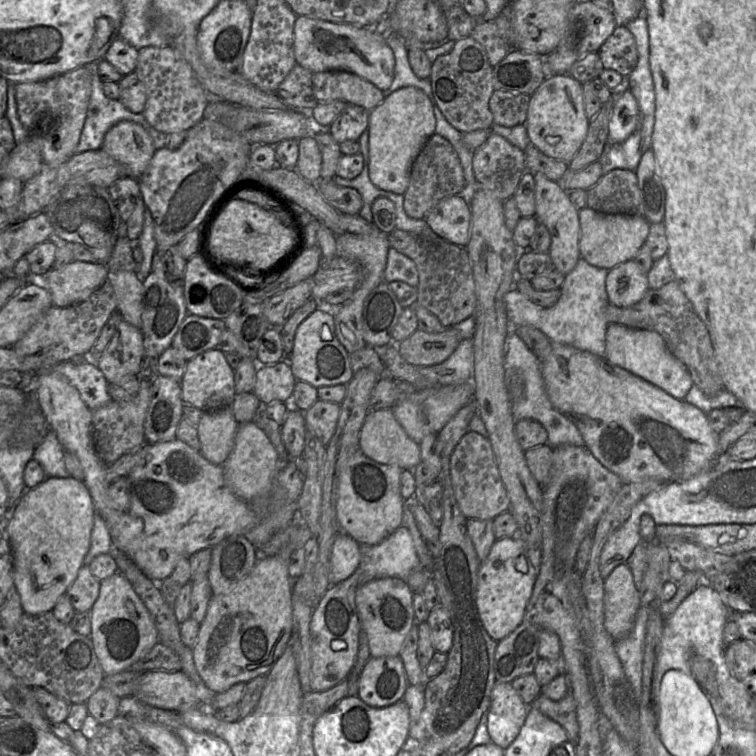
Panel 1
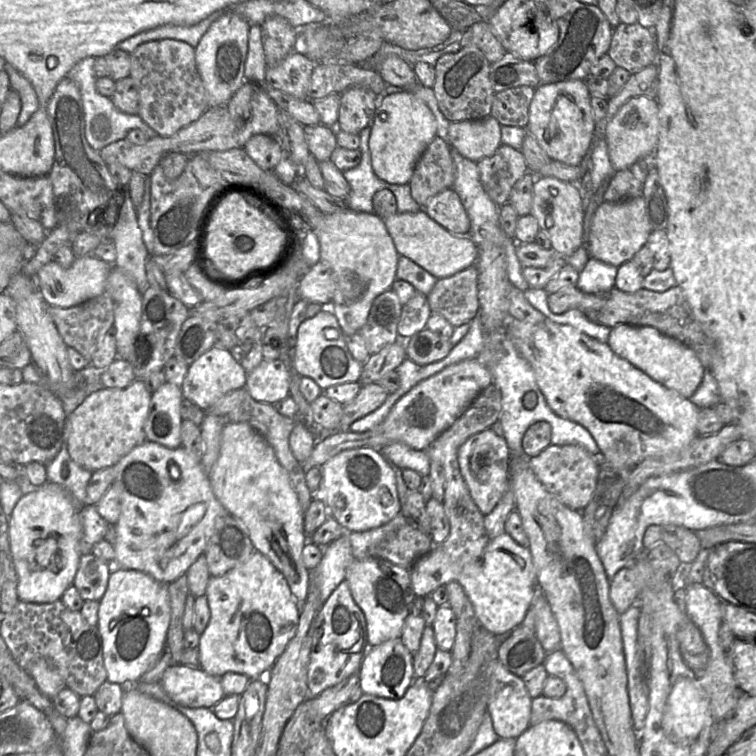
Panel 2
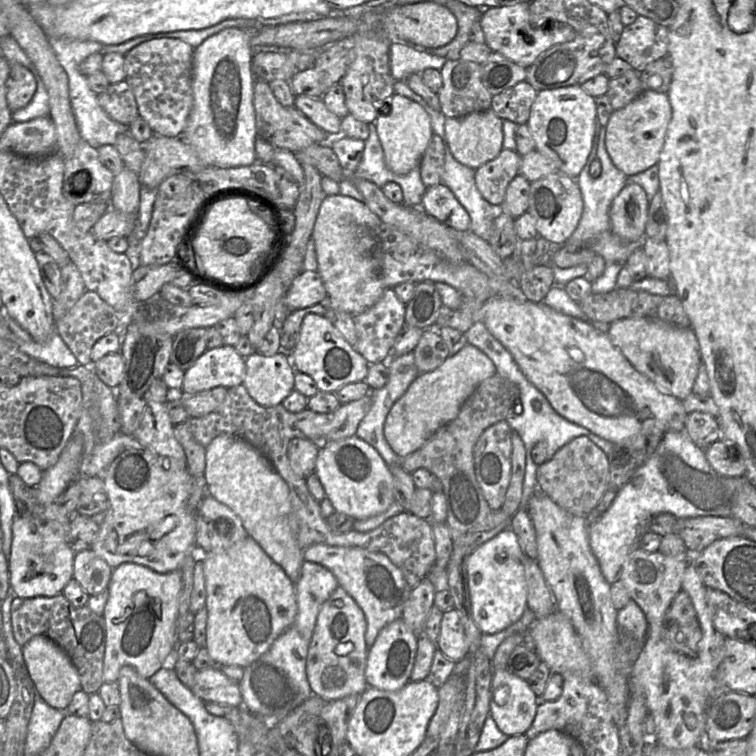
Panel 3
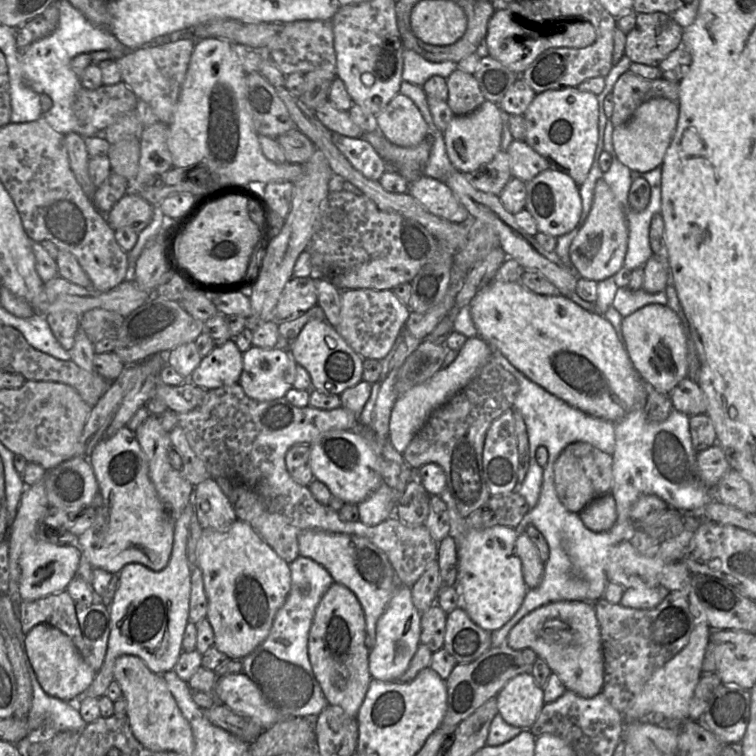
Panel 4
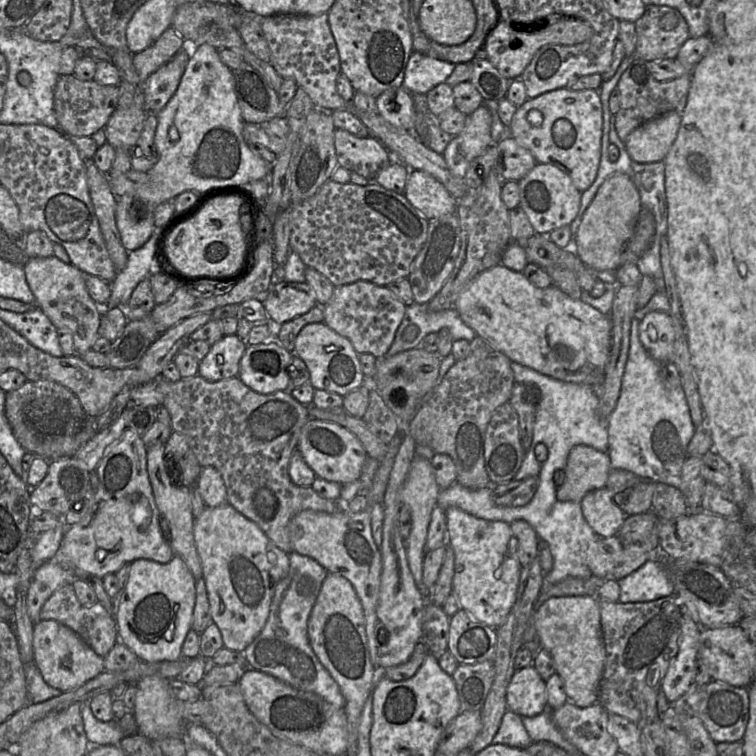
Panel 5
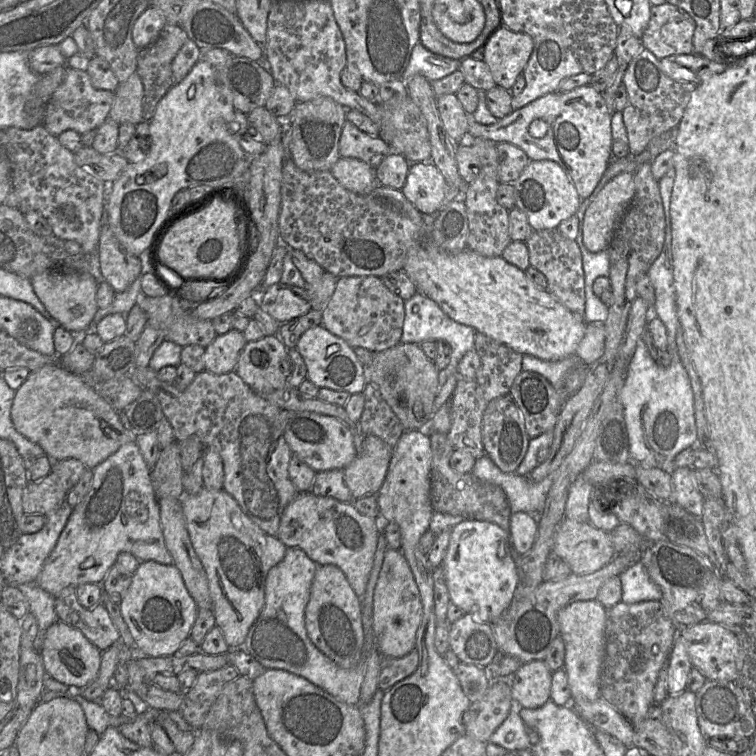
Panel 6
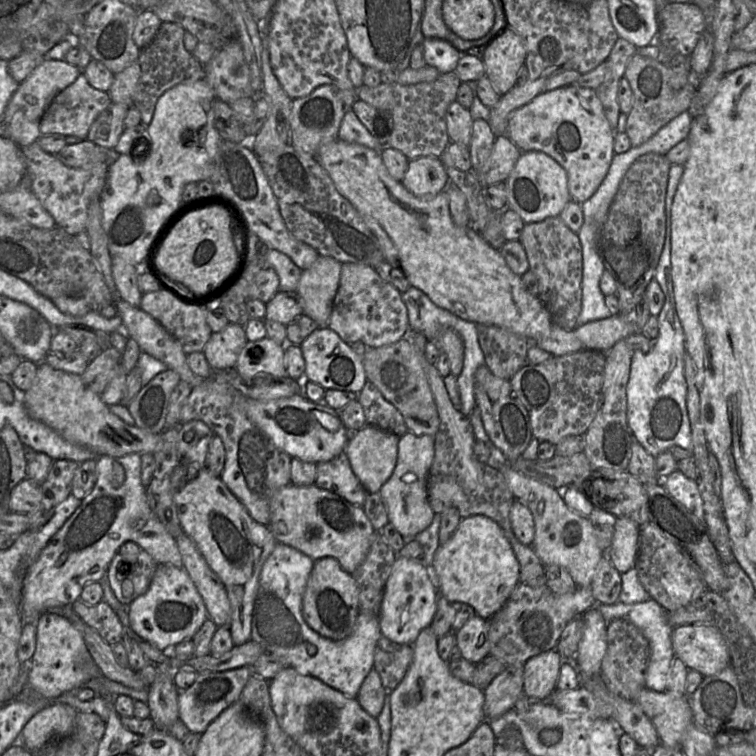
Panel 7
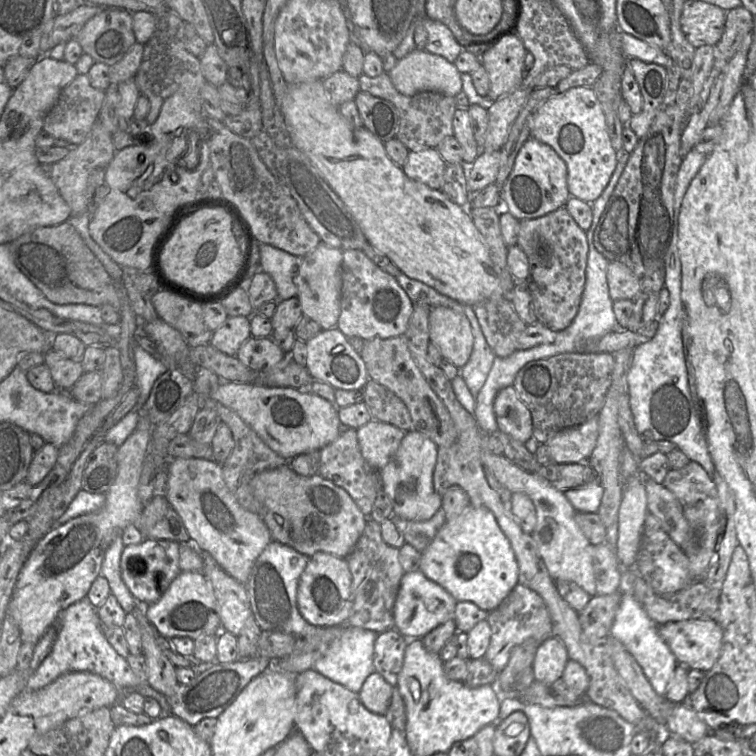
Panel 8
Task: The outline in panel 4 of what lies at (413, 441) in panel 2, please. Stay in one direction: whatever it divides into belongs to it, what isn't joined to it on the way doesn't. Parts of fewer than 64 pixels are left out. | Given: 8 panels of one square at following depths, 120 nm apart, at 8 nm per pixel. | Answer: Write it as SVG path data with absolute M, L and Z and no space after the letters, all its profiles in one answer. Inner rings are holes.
M479 336L468 338L456 359L447 368L441 368L431 378L399 396L391 411L389 422L389 440L395 450L403 454L413 437L425 425L431 413L464 388L491 357L491 347L485 340Z

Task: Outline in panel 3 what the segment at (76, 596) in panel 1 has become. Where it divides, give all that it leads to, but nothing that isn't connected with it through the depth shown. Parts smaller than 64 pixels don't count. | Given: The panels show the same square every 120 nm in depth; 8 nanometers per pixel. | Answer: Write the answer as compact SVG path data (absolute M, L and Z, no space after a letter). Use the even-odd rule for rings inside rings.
M90 548L76 550L73 578L88 595L101 593L108 587L113 569Z

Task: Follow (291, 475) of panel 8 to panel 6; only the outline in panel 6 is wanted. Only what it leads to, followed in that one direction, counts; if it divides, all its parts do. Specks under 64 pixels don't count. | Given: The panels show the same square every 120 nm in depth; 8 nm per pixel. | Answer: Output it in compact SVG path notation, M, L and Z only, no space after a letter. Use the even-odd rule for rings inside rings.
M308 491L299 493L285 508L277 537L287 548L302 549L318 565L339 567L356 595L362 599L373 567L378 534L376 518L362 515L352 502L317 496Z

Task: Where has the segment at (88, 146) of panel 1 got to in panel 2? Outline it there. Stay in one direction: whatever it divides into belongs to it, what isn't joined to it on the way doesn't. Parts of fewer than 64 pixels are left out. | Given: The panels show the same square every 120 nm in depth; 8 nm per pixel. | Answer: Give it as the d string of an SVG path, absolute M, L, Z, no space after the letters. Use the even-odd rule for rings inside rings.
M86 57L80 60L67 74L78 85L80 90L84 111L85 137L89 145L99 152L107 145L125 139L128 132L132 129L142 130L148 138L159 136L138 114L123 113L113 104L109 97L99 94L95 85L95 59Z

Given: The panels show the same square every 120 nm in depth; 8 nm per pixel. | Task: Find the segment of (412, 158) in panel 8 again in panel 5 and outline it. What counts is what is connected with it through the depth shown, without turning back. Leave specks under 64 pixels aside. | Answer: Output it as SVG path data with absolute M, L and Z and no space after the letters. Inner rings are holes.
M410 169L404 195L427 220L457 213L458 200L440 181L425 171Z

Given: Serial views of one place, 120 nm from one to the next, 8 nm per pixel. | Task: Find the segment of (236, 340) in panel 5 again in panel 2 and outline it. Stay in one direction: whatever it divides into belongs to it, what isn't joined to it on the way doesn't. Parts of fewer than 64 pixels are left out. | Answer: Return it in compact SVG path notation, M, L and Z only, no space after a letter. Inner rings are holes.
M212 346L188 366L181 390L184 398L206 411L229 391L244 388L246 379L247 372L228 349Z

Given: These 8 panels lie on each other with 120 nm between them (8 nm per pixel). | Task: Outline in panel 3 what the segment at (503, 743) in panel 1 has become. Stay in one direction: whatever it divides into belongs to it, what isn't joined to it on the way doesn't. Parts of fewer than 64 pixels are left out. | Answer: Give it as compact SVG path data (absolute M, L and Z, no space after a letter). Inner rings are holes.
M518 632L505 638L498 646L495 654L490 659L491 686L489 703L489 715L494 719L501 732L508 736L524 734L531 726L536 714L537 705L541 698L530 688L528 682L507 669L507 660L513 649L522 644L525 632Z

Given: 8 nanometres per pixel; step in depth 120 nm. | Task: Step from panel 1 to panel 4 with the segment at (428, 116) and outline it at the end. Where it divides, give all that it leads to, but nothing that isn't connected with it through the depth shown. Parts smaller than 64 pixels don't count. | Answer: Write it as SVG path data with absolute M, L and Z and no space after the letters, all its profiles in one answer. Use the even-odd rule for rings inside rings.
M398 93L377 115L378 130L400 147L418 145L429 135L425 119L415 103Z

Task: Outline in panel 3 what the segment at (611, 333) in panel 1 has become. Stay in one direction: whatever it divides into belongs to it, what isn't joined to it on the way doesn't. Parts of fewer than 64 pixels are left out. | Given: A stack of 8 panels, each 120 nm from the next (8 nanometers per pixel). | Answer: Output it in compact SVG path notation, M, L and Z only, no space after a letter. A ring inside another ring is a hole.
M633 317L612 322L607 334L631 365L661 390L681 401L692 393L702 361L698 340L691 327L680 327L659 319Z

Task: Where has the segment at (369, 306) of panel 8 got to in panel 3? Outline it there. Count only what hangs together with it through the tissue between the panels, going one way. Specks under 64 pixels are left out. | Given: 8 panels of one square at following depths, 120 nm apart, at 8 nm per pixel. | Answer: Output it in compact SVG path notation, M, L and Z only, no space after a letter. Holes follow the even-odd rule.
M386 288L379 301L364 312L353 316L357 342L352 347L369 363L387 361L394 341L405 324L406 304L399 301L392 288Z

